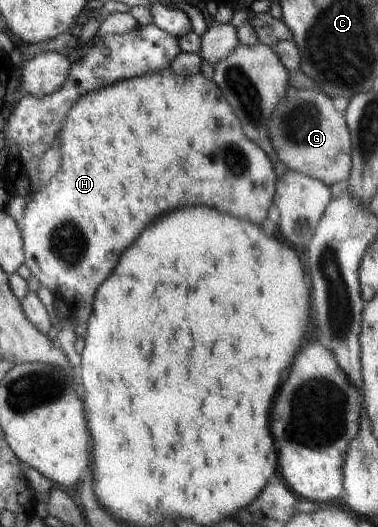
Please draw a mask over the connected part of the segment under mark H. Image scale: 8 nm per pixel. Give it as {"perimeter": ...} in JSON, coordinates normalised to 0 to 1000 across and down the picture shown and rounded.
{"perimeter":[[[450,127],[431,131],[426,139],[394,139],[394,142],[373,142],[357,150],[310,154],[299,161],[283,161],[283,165],[270,165],[246,176],[230,176],[225,184],[214,184],[167,230],[151,273],[161,287],[161,321],[114,359],[98,361],[77,385],[69,385],[56,423],[48,423],[45,431],[63,461],[63,503],[108,541],[130,548],[167,575],[175,594],[185,596],[188,609],[198,613],[193,628],[198,628],[204,643],[225,639],[230,607],[241,602],[251,548],[288,526],[288,518],[299,514],[299,507],[315,495],[315,484],[331,476],[331,469],[347,457],[362,454],[362,446],[389,431],[389,423],[405,412],[415,412],[421,404],[437,404],[447,397],[463,397],[463,393],[553,389],[553,393],[574,393],[585,400],[601,400],[622,412],[659,416],[664,423],[696,427],[720,387],[735,338],[722,323],[717,304],[701,294],[701,287],[685,275],[675,275],[669,268],[659,268],[659,260],[648,260],[648,252],[638,245],[638,231],[622,222],[616,207],[606,203],[606,195],[590,184],[585,171],[563,157],[563,152],[542,146],[534,137],[521,139],[521,142],[474,146],[452,135]]]}

